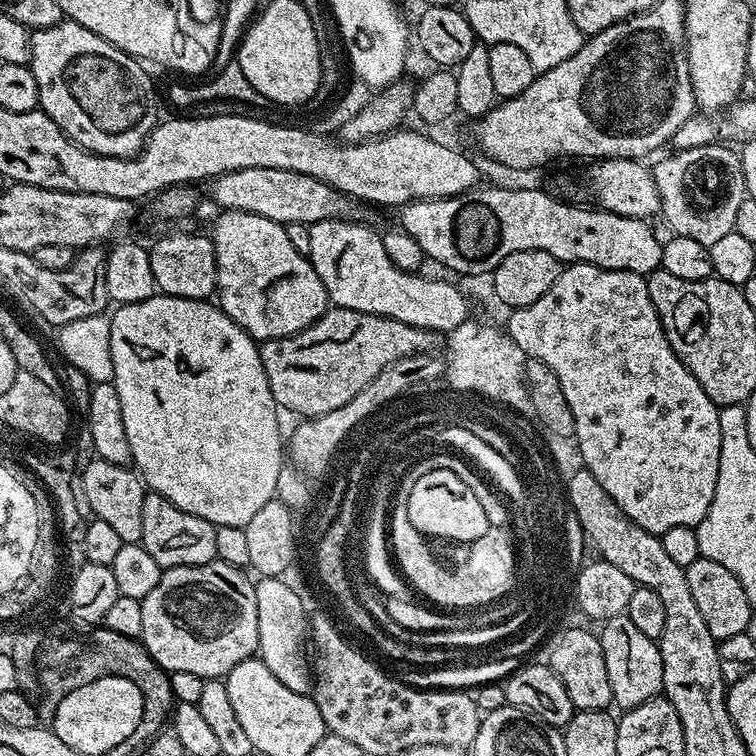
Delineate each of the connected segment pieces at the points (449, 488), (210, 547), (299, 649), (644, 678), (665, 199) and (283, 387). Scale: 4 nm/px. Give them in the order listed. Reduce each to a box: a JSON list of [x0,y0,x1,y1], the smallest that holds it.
[[406,471,490,544],[142,490,217,569],[255,577,311,695],[598,614,664,710],[651,142,746,245],[259,307,437,418]]

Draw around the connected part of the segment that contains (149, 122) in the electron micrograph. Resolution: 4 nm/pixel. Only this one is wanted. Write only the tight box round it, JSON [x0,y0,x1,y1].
[29,18,158,156]

